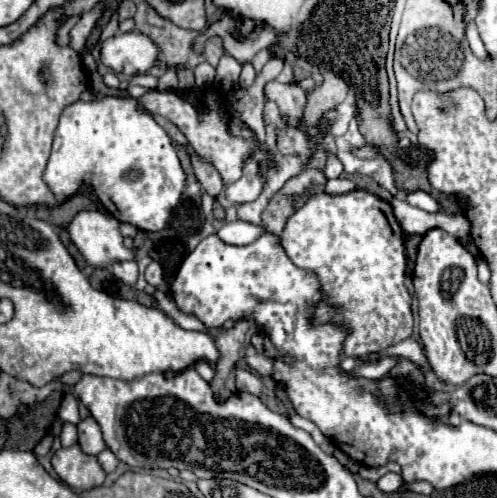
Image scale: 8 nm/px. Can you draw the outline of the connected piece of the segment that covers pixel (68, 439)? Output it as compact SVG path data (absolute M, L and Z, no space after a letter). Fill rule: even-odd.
M64 423L64 429L60 433L60 439L62 439L62 447L76 445L76 427L70 425L70 423Z

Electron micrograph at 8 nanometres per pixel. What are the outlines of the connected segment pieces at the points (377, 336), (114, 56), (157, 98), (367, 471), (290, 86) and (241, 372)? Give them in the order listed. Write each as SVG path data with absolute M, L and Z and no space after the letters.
M362 189L344 195L314 195L304 207L288 217L282 247L296 267L310 269L316 275L320 289L326 295L312 309L312 319L316 319L316 323L344 323L344 327L348 327L348 339L344 339L346 357L352 355L362 363L376 363L384 349L412 335L412 297L404 287L404 231L388 201Z
M138 31L114 35L102 45L102 63L128 77L148 73L156 65L158 55L160 47L148 35Z
M150 91L142 97L142 105L150 111L150 113L158 113L166 119L170 119L188 139L188 143L192 145L192 149L196 153L200 153L206 161L210 161L222 175L224 179L224 185L230 185L234 183L236 179L240 179L242 175L242 161L244 157L250 153L252 149L252 143L250 141L242 141L242 139L236 139L230 135L228 131L228 125L220 121L220 117L216 113L210 113L210 111L202 111L200 107L196 105L190 105L188 101L182 101L178 93L170 93L170 91Z
M388 463L388 465L384 465L384 467L366 467L366 465L362 465L360 467L360 471L358 471L358 475L362 477L362 479L368 479L368 481L378 481L384 473L388 473L388 471L398 471L400 473L400 467L396 465L396 463Z
M270 81L270 99L278 103L280 111L290 117L290 123L294 125L302 117L304 101L306 101L306 91L302 93L302 87L298 83L280 83L280 81Z
M240 367L236 371L236 388L240 392L252 393L252 395L260 397L262 391L264 391L264 383L260 381L258 375L254 375L252 371Z

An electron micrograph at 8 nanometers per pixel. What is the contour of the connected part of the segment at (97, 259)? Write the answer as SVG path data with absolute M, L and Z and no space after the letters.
M80 211L68 225L70 239L84 259L94 267L106 267L114 261L133 260L134 252L143 244L140 232L132 249L122 245L120 221L102 211Z

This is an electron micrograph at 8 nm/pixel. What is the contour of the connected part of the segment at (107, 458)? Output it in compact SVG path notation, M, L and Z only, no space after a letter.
M104 449L98 455L98 463L100 463L100 467L104 467L106 473L112 473L116 469L116 465L118 465L118 459L116 459L116 455L110 449Z

